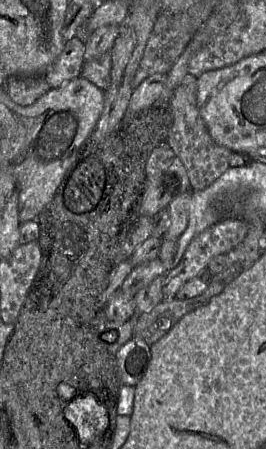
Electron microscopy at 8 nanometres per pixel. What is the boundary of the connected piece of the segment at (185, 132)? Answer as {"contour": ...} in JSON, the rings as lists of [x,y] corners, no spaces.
{"contour":[[[188,73],[174,91],[168,102],[173,112],[173,125],[167,144],[183,163],[192,190],[203,190],[210,186],[230,167],[232,151],[215,143],[197,106],[197,78]]]}

